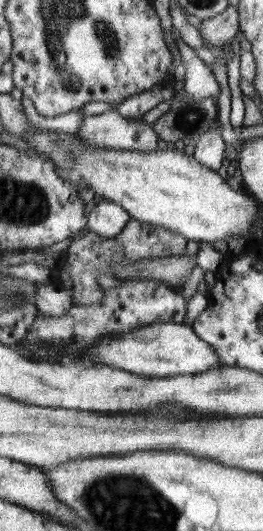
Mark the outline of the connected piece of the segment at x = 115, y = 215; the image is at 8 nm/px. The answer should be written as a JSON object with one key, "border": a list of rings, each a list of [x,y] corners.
{"border":[[[105,200],[90,206],[88,217],[86,229],[104,238],[121,234],[132,218],[126,208]]]}

